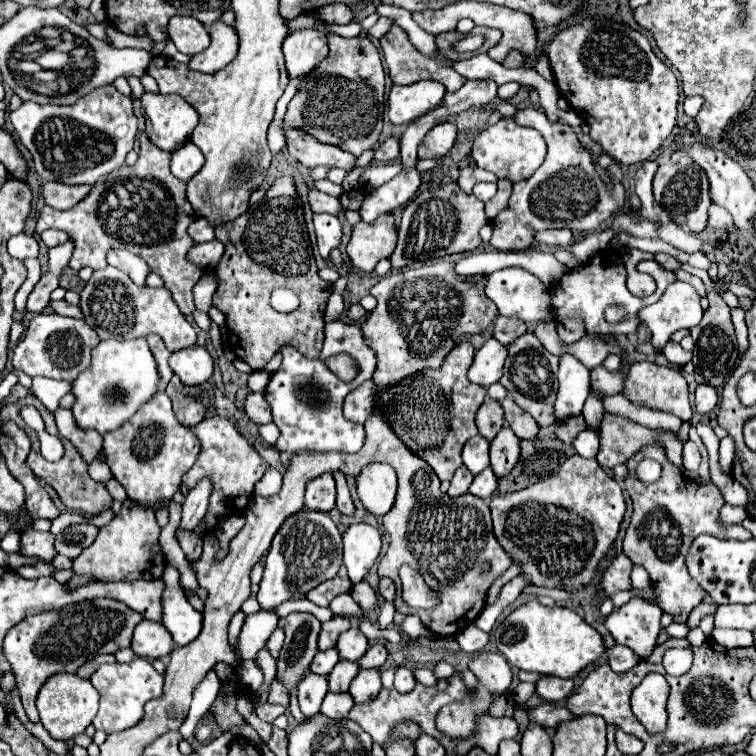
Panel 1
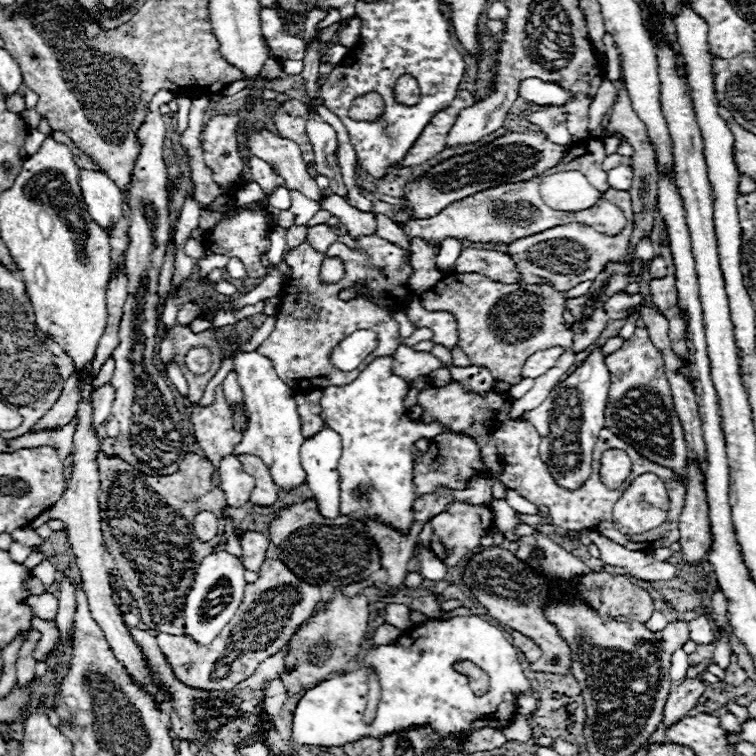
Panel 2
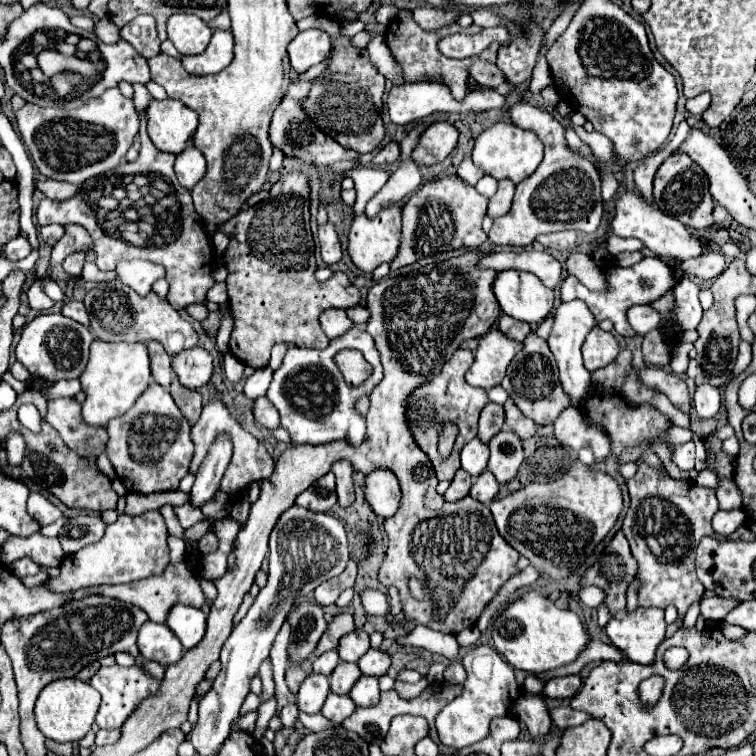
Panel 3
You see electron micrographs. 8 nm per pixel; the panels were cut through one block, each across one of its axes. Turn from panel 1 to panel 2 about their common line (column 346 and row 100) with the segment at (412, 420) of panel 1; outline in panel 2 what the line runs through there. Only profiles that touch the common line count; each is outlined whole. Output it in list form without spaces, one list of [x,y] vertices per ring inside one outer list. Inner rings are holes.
[[[402,76],[400,78],[400,98],[396,98],[396,102],[400,102],[400,104],[416,104],[418,98],[420,98],[418,82],[412,76]]]

